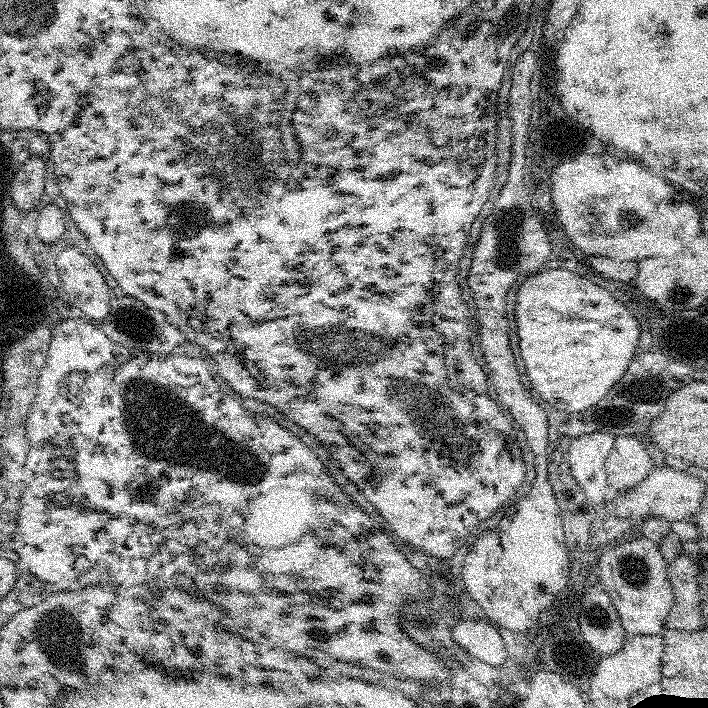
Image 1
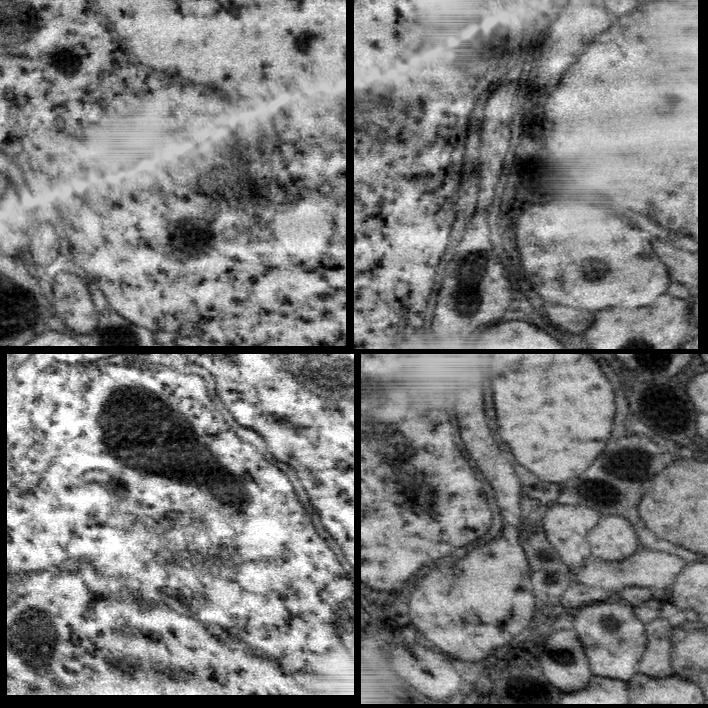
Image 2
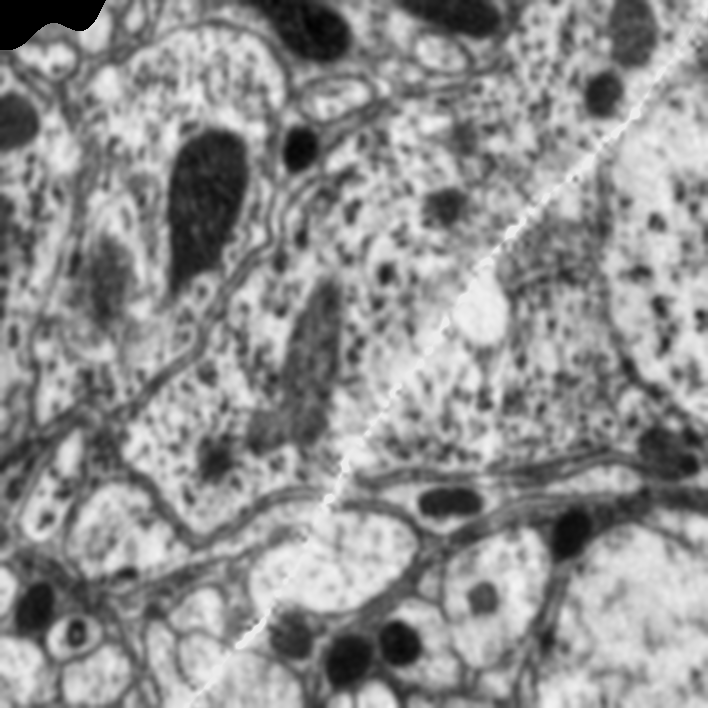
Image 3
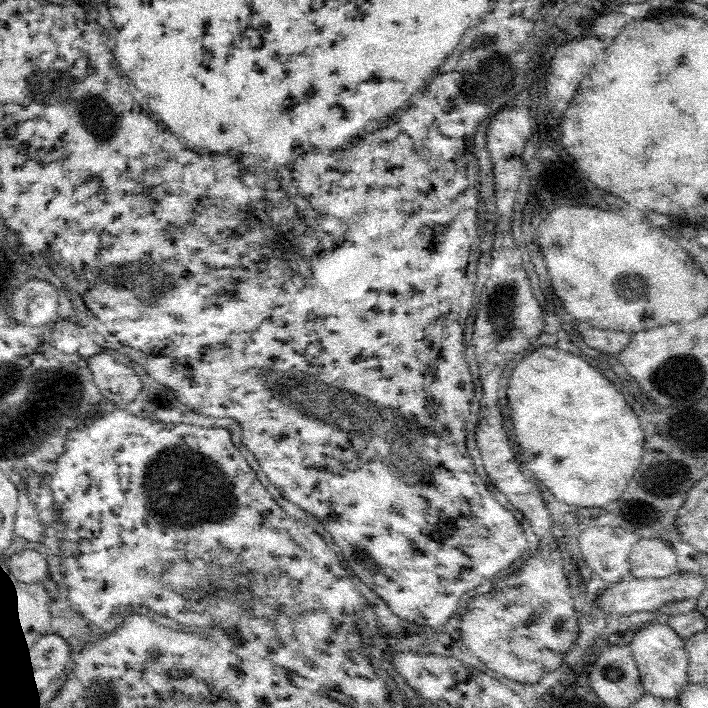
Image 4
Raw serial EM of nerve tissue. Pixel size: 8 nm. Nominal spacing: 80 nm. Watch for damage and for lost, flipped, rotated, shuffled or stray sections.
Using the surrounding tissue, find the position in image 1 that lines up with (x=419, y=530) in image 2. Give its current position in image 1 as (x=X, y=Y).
(x=461, y=483)

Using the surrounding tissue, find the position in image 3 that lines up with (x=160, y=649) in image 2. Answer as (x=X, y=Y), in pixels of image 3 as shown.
(x=8, y=262)

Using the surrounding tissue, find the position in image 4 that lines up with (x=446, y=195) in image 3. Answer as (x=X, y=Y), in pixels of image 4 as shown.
(x=215, y=298)

